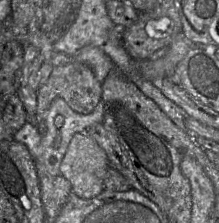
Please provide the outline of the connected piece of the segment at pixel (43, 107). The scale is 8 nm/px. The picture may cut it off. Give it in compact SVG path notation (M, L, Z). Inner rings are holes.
M69 62L53 67L53 70L45 84L38 89L38 105L33 117L29 117L41 133L45 133L46 113L55 98L62 98L76 112L81 114L91 113L101 102L102 83L97 79L93 70L80 62Z

